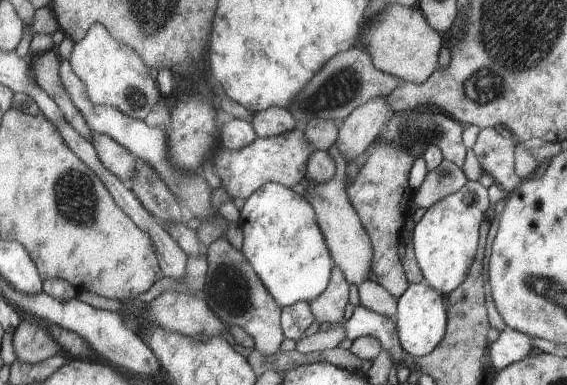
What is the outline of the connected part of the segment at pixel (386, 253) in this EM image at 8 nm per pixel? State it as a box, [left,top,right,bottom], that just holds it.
[347,137,414,298]

